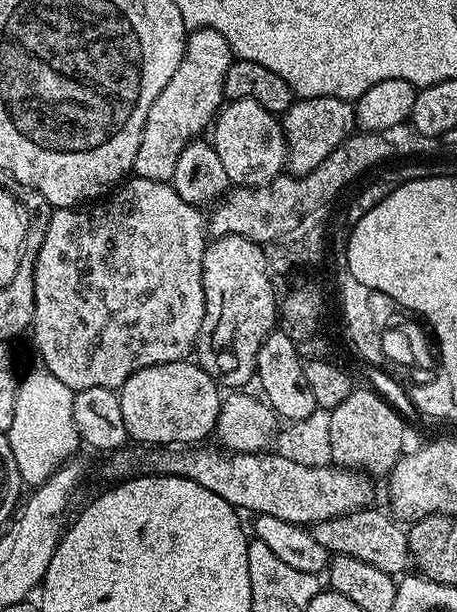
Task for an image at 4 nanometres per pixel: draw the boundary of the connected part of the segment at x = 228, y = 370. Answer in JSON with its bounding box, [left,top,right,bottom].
[196,236,279,390]

